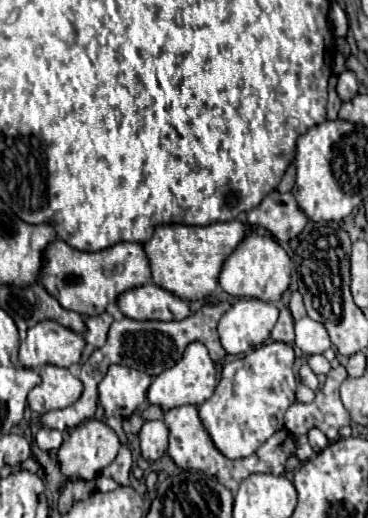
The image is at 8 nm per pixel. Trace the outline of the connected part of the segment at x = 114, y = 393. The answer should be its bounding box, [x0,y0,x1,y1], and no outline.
[98,365,152,419]

